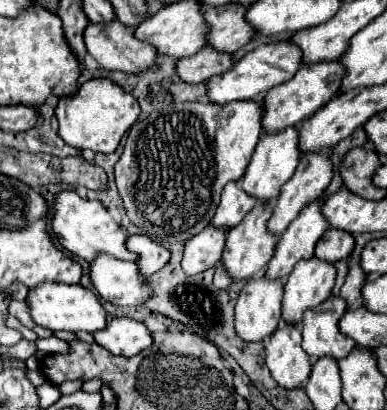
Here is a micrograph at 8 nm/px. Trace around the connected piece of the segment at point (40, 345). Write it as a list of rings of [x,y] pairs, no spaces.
[[[51,336],[51,338],[37,338],[35,340],[37,352],[67,352],[67,342]]]

